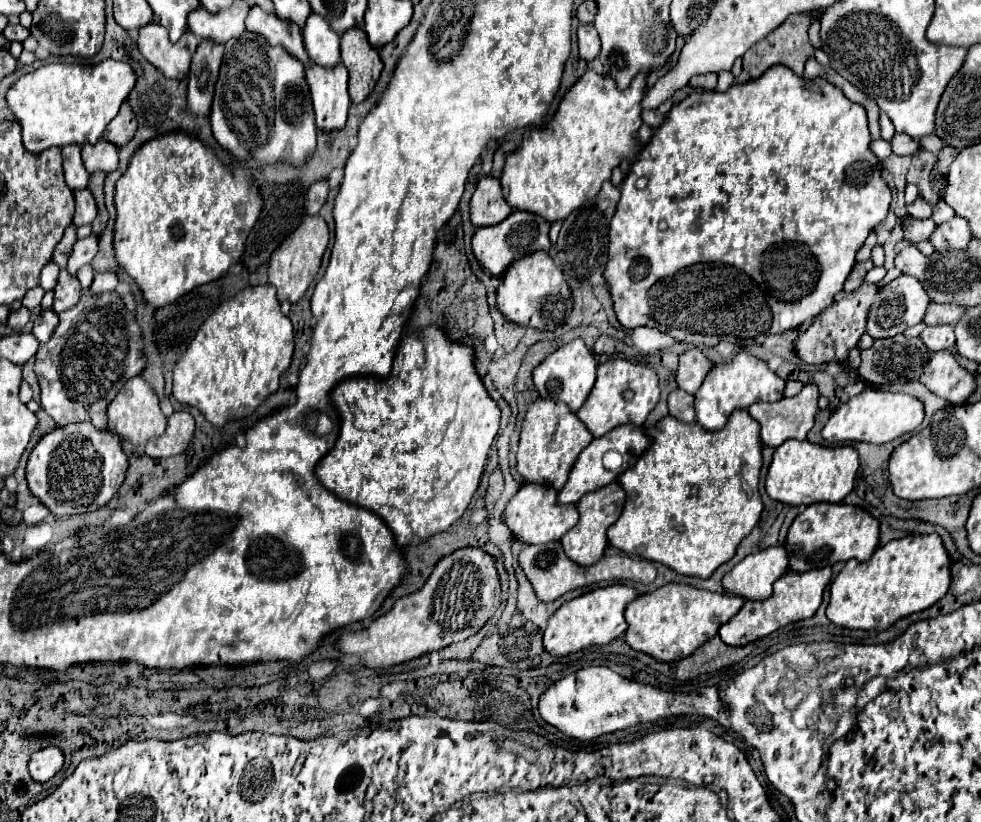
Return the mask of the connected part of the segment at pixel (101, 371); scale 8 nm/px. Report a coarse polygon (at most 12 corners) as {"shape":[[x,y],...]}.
{"shape":[[116,293],[60,313],[36,353],[40,405],[58,427],[106,427],[144,367]]}

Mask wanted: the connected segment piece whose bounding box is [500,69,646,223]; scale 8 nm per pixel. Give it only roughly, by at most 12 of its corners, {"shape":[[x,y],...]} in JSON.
{"shape":[[586,71],[500,183],[552,223],[638,153],[646,75]]}

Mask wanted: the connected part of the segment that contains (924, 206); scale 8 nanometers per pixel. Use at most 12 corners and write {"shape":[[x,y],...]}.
{"shape":[[922,197],[908,205],[914,219],[932,217],[930,207]]}

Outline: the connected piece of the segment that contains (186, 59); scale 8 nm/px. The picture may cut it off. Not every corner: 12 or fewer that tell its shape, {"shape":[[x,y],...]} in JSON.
{"shape":[[162,25],[142,27],[138,49],[168,79],[190,71],[198,39],[170,43]]}

